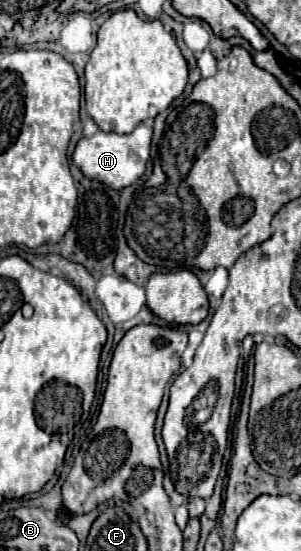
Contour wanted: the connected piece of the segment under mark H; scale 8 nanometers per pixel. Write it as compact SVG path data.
M152 120L138 124L136 130L130 134L114 134L114 132L106 134L98 130L95 134L78 140L72 154L72 162L82 170L86 178L110 184L110 188L118 190L130 186L144 174L150 156L150 140L152 140Z

